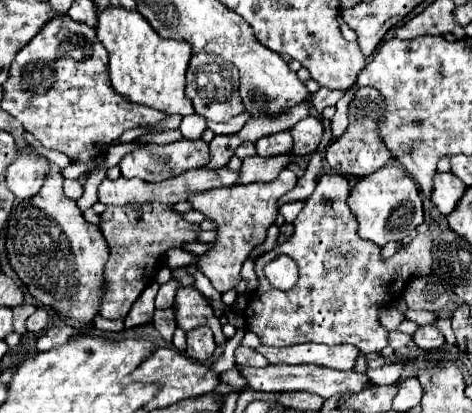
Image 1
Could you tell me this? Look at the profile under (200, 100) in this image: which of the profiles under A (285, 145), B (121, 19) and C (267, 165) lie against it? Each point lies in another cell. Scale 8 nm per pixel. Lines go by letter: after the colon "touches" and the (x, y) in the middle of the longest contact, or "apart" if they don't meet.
A: apart
B: touches (184, 85)
C: apart

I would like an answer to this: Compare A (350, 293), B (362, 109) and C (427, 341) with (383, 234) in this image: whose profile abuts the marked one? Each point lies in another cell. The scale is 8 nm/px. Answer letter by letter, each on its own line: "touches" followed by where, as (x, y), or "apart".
A: touches (357, 221)
B: touches (374, 170)
C: apart

